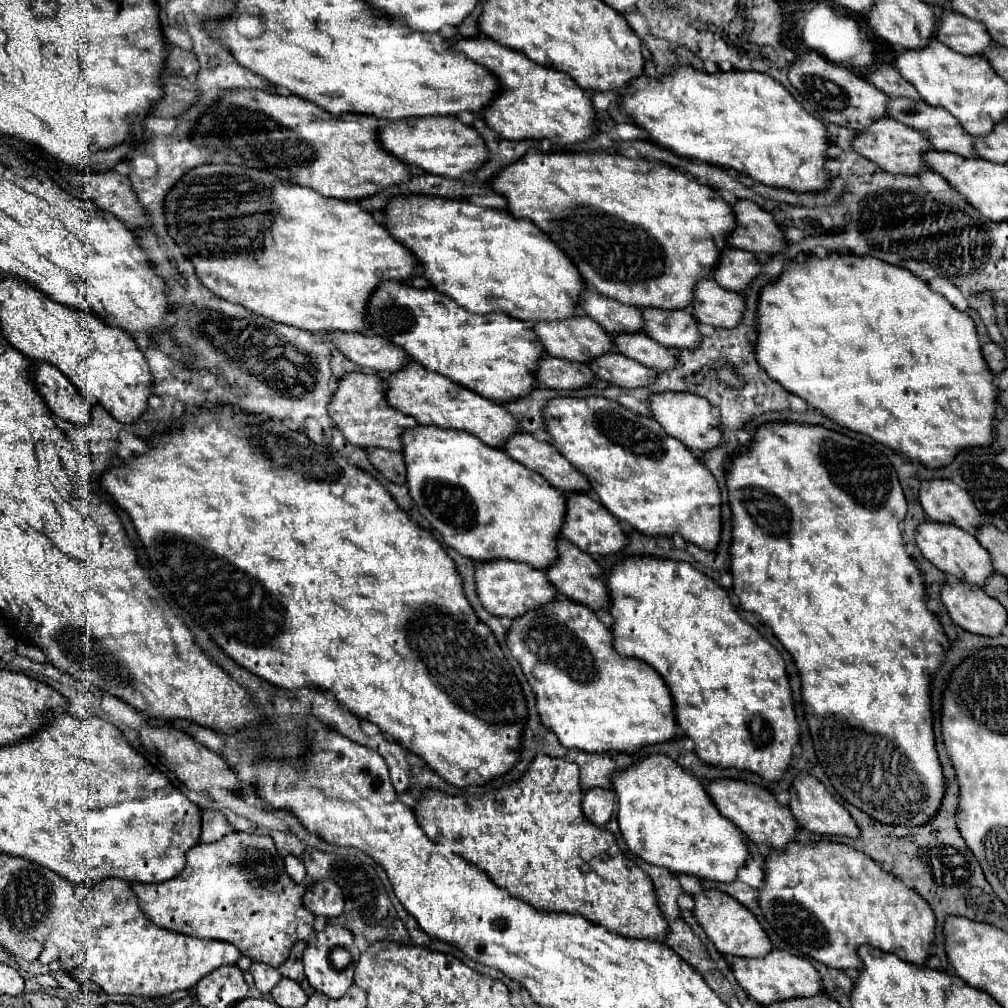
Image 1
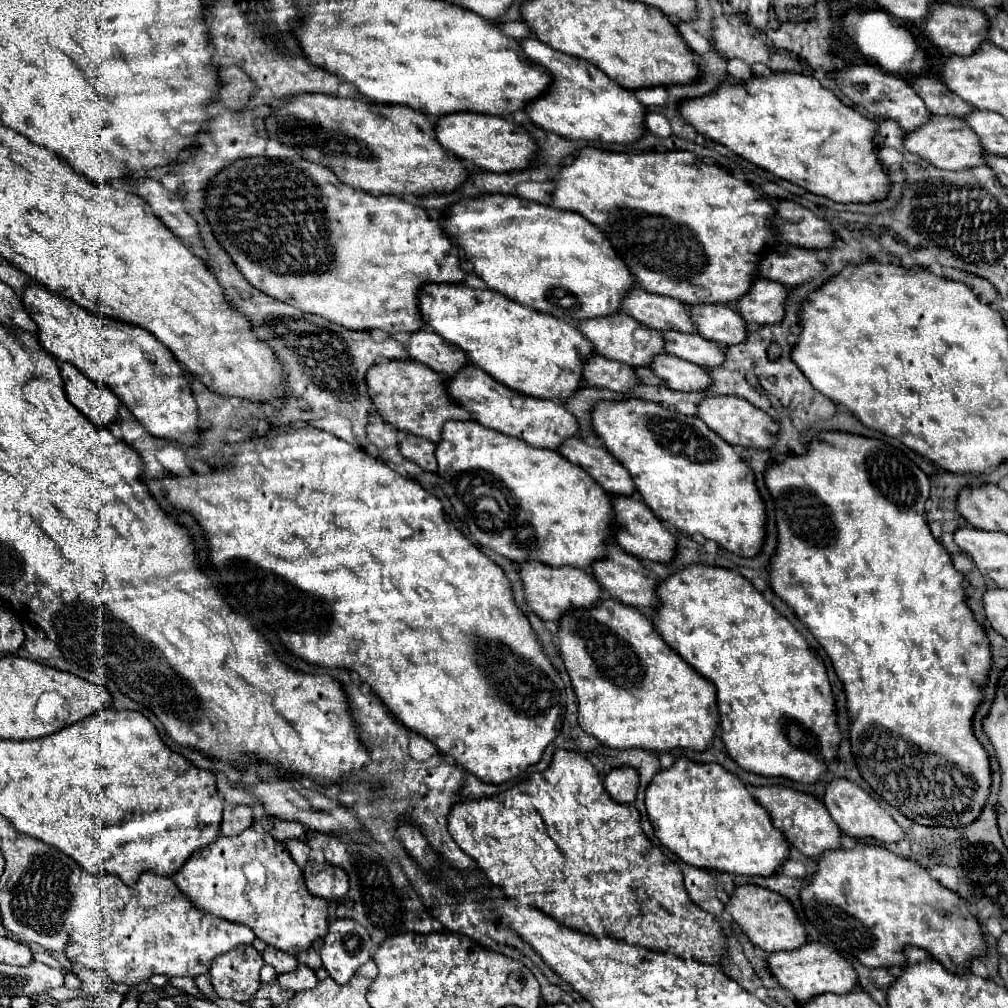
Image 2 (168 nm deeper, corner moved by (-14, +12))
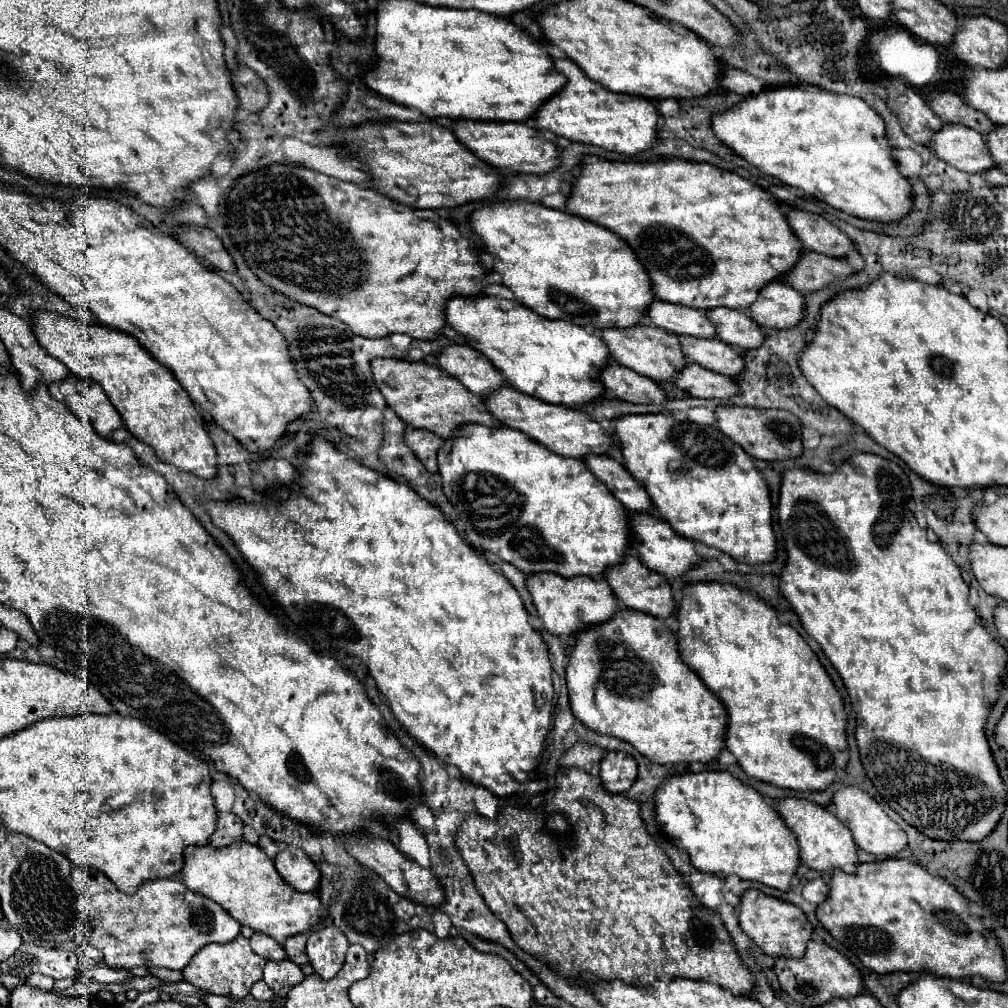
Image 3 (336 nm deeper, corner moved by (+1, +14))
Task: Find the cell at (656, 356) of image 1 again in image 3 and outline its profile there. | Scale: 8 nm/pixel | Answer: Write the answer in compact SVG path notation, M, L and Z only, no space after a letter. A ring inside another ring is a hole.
M679 336L683 356L689 362L695 362L707 370L725 376L739 376L741 372L741 354L739 350L727 346L717 338L695 338L695 336Z

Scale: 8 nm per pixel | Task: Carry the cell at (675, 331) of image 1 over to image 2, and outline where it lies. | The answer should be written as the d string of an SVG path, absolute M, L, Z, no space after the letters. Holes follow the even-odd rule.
M696 304L690 308L690 318L708 340L736 344L748 338L746 320L728 304Z

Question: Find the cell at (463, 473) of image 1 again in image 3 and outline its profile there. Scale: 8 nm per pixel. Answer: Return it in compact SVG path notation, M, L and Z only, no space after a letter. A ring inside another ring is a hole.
M463 424L459 428L453 430L453 436L443 440L443 446L437 452L437 464L439 464L439 474L441 474L441 482L443 482L443 492L447 496L447 500L453 504L453 508L463 516L463 524L465 524L465 540L471 546L479 546L481 550L489 550L495 556L499 556L501 560L517 566L523 574L529 572L557 572L565 578L573 578L573 576L601 576L609 566L619 564L621 558L625 556L629 544L631 544L631 536L629 536L629 524L627 524L627 510L625 506L607 490L603 488L603 484L589 472L589 468L585 468L585 464L577 458L565 458L565 456L557 456L551 450L547 450L545 446L533 442L529 436L525 436L523 432L517 430L509 430L509 428L489 428L489 426L481 426L481 424ZM503 506L505 514L497 514L497 516L489 516L489 510L495 514L493 508Z

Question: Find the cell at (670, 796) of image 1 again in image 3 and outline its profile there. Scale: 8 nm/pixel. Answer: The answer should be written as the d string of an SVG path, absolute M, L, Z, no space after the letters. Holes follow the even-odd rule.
M725 770L707 772L685 772L673 774L653 792L655 820L671 842L689 854L691 864L709 874L737 874L743 880L761 882L779 890L789 890L789 880L799 866L799 850L793 832L783 824L781 816L771 804L767 804L757 790L743 784L739 778Z

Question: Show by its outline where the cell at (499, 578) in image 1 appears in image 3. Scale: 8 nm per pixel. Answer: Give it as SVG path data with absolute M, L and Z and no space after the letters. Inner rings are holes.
M535 572L525 576L525 586L533 598L533 604L539 612L539 618L543 620L545 630L555 636L573 636L589 624L605 622L613 612L619 610L619 602L603 578L563 578L555 572Z

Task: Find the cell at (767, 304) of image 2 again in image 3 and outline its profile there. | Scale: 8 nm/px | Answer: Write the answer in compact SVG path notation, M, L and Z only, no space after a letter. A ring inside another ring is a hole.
M775 280L761 288L755 304L749 306L749 316L765 330L781 330L795 326L803 318L803 308L803 294Z

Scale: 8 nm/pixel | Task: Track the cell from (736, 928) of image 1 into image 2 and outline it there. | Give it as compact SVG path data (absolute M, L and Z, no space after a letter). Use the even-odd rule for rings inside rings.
M738 886L730 902L726 904L726 912L740 924L742 932L752 940L754 946L762 948L764 952L780 952L780 950L796 950L808 942L808 934L804 924L800 922L796 910L788 902L788 898L780 896L778 892L772 892L762 886Z

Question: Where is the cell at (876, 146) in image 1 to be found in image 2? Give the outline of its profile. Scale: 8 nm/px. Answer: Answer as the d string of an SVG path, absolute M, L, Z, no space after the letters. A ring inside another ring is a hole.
M932 116L928 124L918 128L916 132L908 132L904 140L906 150L926 158L930 164L944 168L944 170L968 170L974 166L984 164L986 150L980 144L980 138L976 138L976 132L972 132L970 126L962 118L952 116Z

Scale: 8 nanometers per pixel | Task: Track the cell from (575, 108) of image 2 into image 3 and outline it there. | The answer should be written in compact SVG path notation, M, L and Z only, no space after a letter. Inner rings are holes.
M557 58L553 60L553 64L557 72L567 78L567 84L555 96L543 102L533 114L533 120L539 130L551 130L555 136L567 138L571 142L585 142L629 156L647 150L655 144L659 114L651 100L609 92L601 84L589 80L585 72L581 72L581 68L573 64L573 60Z

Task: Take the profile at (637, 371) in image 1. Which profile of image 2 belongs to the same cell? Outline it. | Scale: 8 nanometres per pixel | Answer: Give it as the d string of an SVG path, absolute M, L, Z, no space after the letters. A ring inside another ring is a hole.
M670 354L656 356L652 362L652 370L670 386L672 390L682 392L700 392L712 386L712 376L704 366L680 360Z

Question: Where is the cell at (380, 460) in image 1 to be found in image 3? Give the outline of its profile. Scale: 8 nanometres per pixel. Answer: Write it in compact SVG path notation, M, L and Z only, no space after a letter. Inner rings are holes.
M411 428L405 432L405 444L415 452L415 456L429 472L437 472L437 448L441 446L439 436L433 436L427 430Z

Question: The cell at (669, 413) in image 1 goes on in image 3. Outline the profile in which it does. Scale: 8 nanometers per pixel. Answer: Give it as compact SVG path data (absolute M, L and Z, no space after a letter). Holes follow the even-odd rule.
M717 406L715 424L721 434L739 444L749 456L759 460L783 460L801 454L801 422L785 410L757 410L739 406Z

